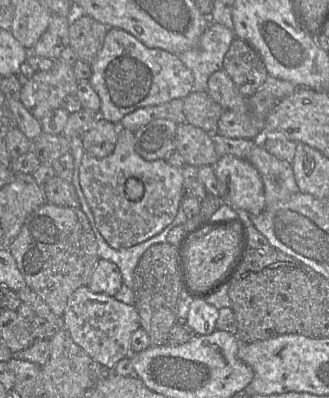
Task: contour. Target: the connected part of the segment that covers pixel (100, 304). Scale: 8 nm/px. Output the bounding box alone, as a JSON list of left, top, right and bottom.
[63,286,140,370]

